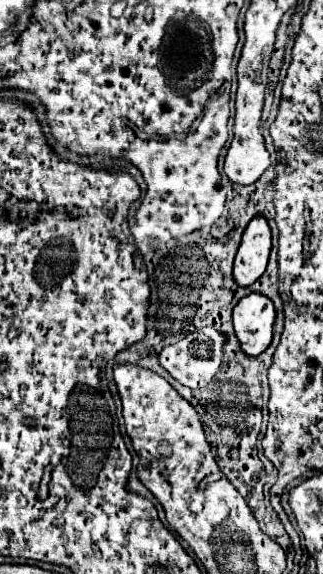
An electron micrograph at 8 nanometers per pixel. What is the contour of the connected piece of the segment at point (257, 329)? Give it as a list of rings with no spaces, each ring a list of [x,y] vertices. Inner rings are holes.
[[[250,293],[234,307],[234,331],[244,353],[256,357],[272,343],[272,327],[276,321],[274,303],[260,293]]]

